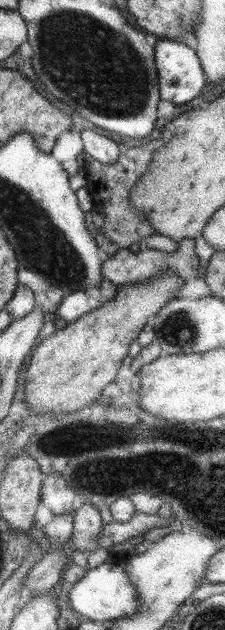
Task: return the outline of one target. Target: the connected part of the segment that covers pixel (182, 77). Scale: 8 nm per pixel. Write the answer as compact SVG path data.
M158 38L156 41L156 71L160 71L160 100L166 99L174 105L196 98L206 84L192 48L175 40Z

